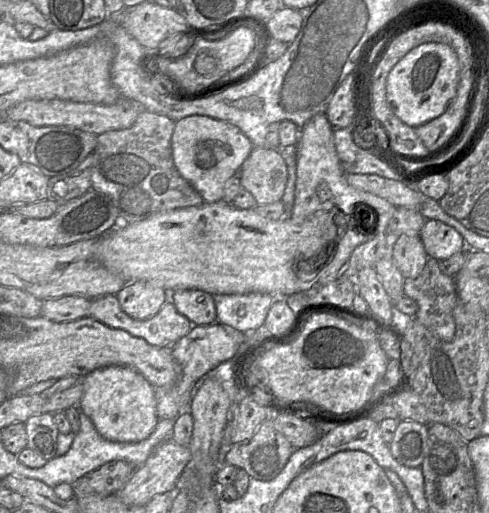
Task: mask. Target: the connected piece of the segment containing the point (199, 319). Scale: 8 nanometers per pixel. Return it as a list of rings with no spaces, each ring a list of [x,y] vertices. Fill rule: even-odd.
[[[178,289],[173,291],[172,302],[194,325],[211,325],[217,322],[214,297],[208,292]]]

